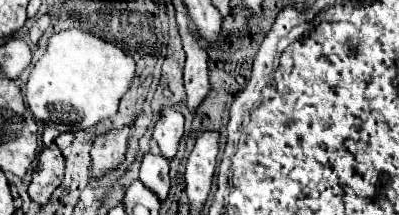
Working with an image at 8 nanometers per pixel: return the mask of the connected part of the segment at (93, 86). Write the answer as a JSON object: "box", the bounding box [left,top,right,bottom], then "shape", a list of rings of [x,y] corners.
{"box":[27,29,135,133],"shape":[[[79,29],[59,31],[49,37],[47,49],[43,57],[31,67],[27,77],[27,107],[35,119],[43,121],[47,127],[57,129],[59,133],[75,133],[93,127],[105,117],[113,117],[117,113],[119,99],[131,85],[135,75],[135,61],[121,51],[119,47]]]}

